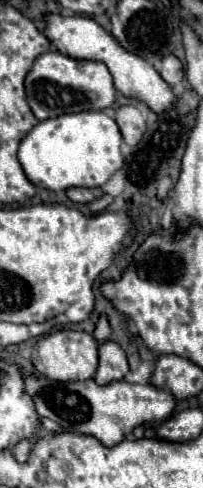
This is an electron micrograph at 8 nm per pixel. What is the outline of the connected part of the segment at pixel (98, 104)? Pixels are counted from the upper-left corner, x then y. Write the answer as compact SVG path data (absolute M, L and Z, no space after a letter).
M61 52L41 54L25 78L27 104L35 118L47 120L69 112L105 110L115 102L113 78L105 64L89 60L73 60Z

